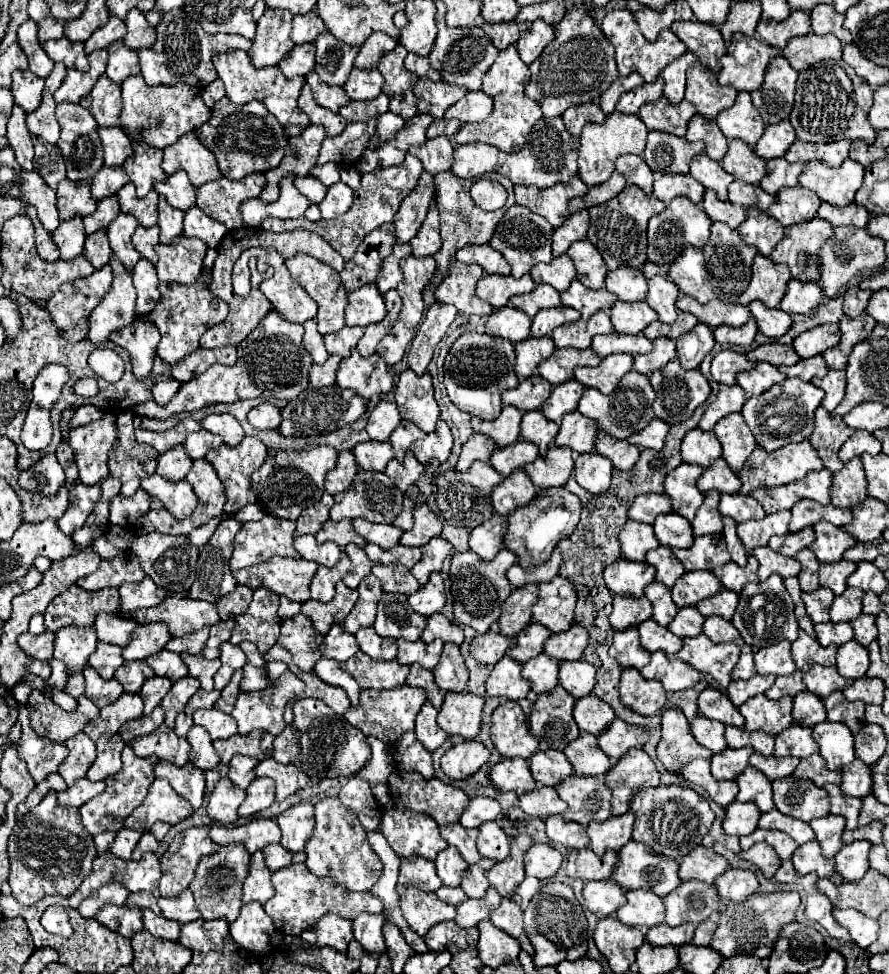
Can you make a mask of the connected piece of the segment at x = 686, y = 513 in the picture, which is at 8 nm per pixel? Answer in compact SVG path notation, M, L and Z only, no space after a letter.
M680 463L664 479L664 493L672 499L672 509L688 521L694 519L696 509L704 501L704 495L696 487L696 479L702 475L702 471L704 469L700 465Z

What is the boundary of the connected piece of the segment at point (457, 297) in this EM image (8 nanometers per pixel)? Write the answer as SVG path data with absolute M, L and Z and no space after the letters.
M460 261L452 263L450 277L444 279L438 289L434 291L436 301L454 305L462 315L490 315L494 309L490 303L476 297L474 289L480 277L484 275L484 269L480 265L466 265Z

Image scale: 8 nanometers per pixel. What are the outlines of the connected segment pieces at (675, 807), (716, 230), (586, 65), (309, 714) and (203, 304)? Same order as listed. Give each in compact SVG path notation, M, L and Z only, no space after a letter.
M680 785L646 787L638 791L638 795L634 795L630 809L636 815L632 839L648 845L654 853L666 855L674 861L682 861L684 855L698 847L714 821L714 811L710 809L708 801L698 795L692 787Z
M714 223L710 241L702 249L686 247L682 255L678 255L678 259L672 261L668 277L684 295L698 299L698 303L708 303L712 299L734 303L750 283L752 259L756 253L756 247L746 245L736 229L728 227L726 223Z
M576 3L556 25L556 39L530 65L532 79L526 85L526 95L538 99L546 119L560 117L570 105L582 105L600 99L600 95L618 77L614 49L606 35L598 29L588 3Z
M298 699L294 703L294 723L286 725L286 729L274 739L272 751L272 757L278 763L292 763L308 775L320 779L337 778L340 783L344 783L352 773L358 773L362 765L370 761L370 755L366 735L318 699Z
M202 275L192 283L192 285L182 285L182 283L160 283L160 301L156 303L156 307L150 311L150 319L152 323L158 327L162 339L156 347L156 353L158 357L162 357L164 361L168 361L170 365L176 365L180 359L184 359L188 353L196 351L198 349L198 339L200 335L208 329L208 327L214 327L218 321L222 321L224 317L228 315L228 305L224 301L220 301L218 297L214 297L206 285L202 283Z

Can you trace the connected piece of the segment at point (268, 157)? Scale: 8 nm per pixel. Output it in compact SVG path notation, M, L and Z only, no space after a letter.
M222 97L212 107L212 117L208 123L196 129L200 141L216 155L218 167L228 179L242 179L250 173L266 173L284 157L286 135L280 123L266 111L260 101L250 101L246 105L236 105L230 99Z

